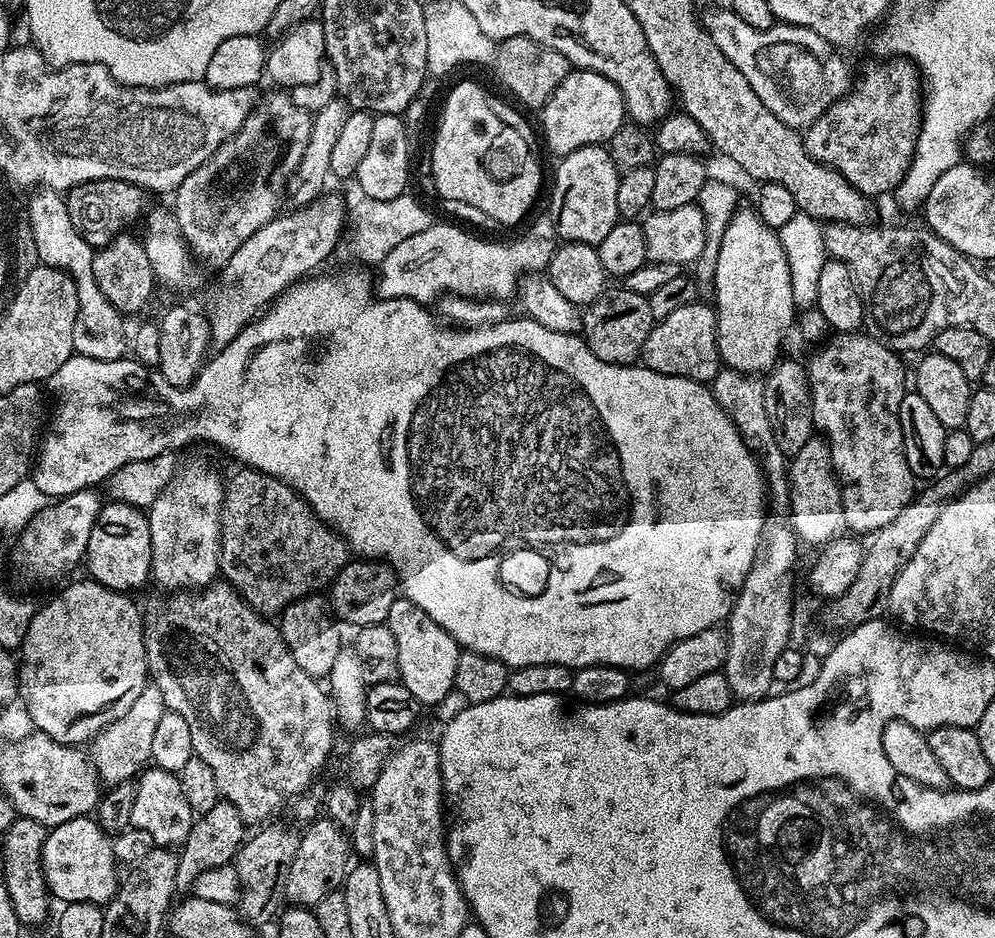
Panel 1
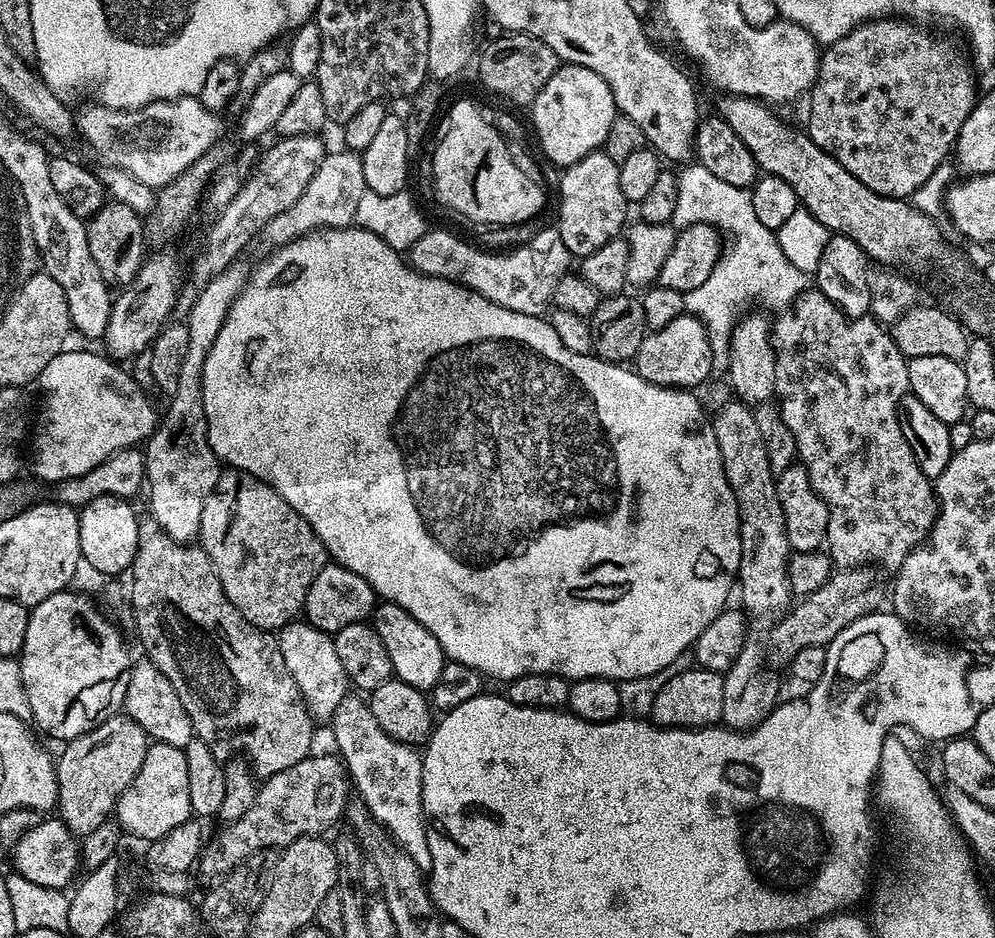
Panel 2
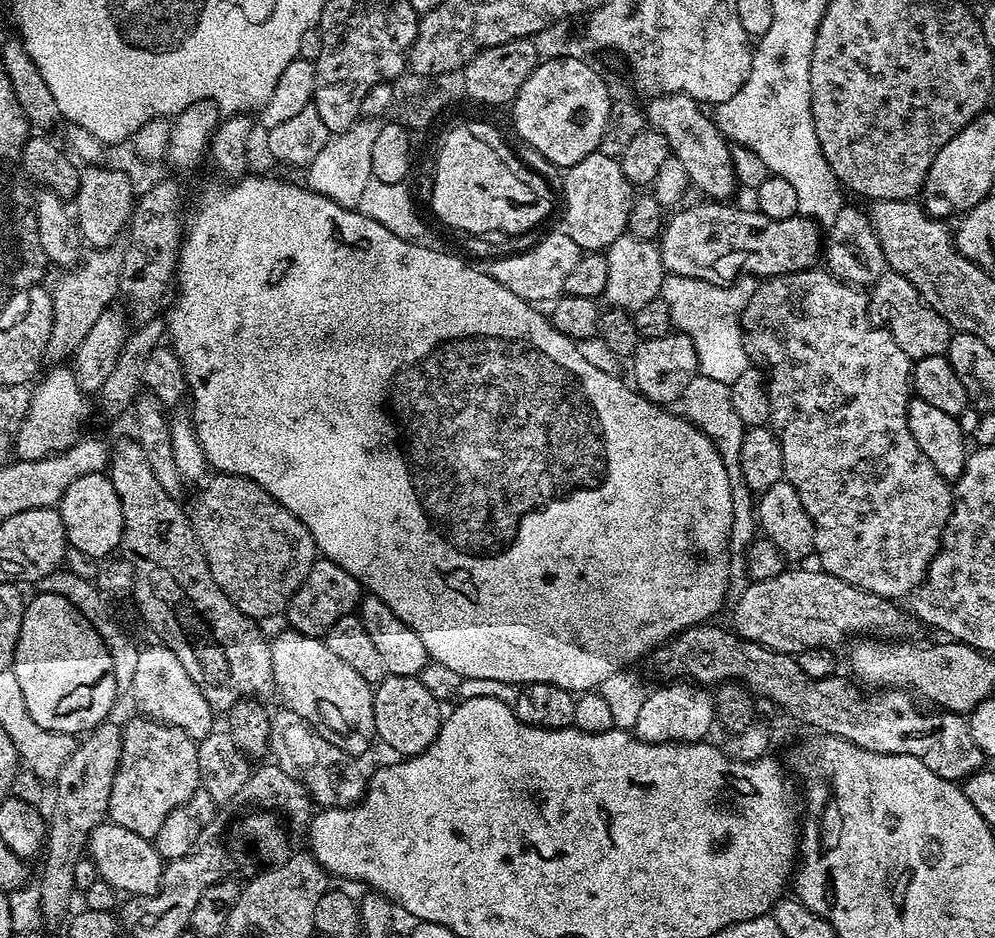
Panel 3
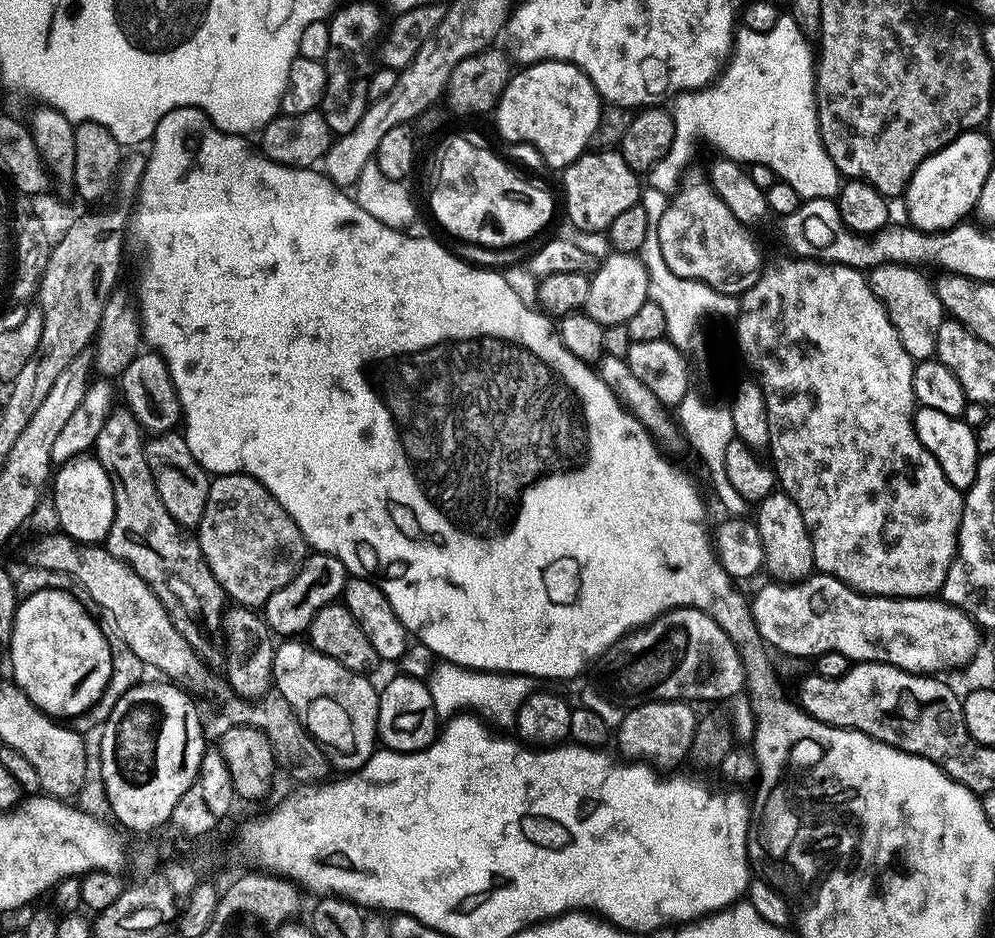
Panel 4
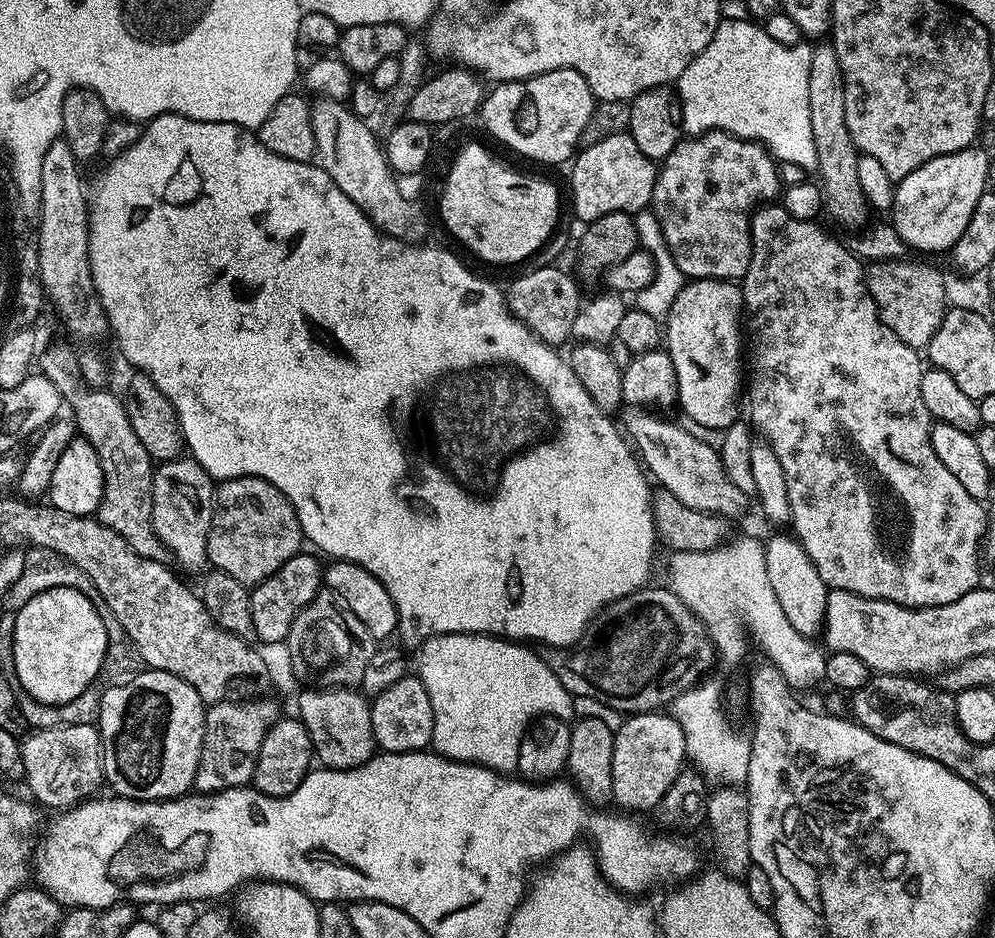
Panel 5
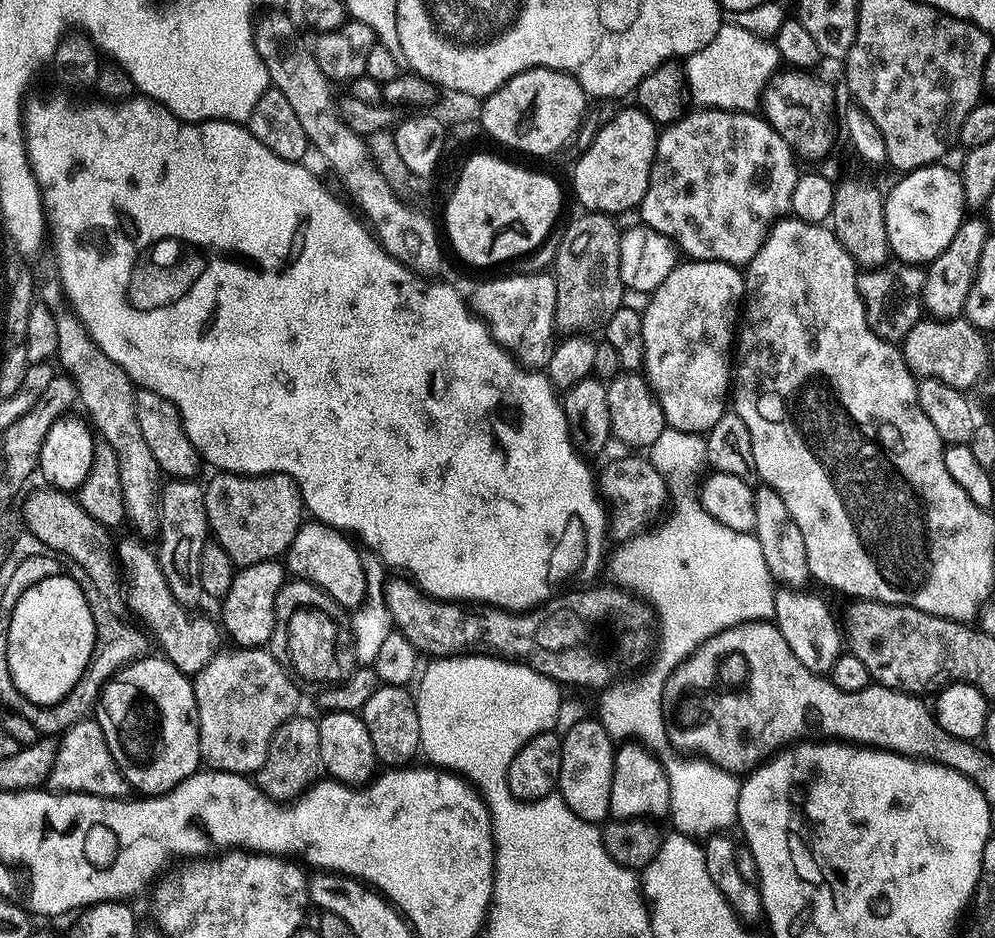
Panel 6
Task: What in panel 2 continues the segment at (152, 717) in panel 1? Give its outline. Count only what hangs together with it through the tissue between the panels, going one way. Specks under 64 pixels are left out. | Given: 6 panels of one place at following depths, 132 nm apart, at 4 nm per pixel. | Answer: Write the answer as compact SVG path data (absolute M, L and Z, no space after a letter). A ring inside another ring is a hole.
M125 712L116 713L94 730L65 743L55 763L59 784L56 810L59 819L78 838L109 821L120 795L141 769L149 743L145 730Z

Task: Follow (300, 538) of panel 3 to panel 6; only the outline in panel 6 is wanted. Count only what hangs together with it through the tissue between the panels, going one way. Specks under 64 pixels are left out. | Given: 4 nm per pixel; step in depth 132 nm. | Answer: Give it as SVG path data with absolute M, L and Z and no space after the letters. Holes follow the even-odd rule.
M220 472L204 488L204 505L215 543L229 555L237 569L283 557L306 516L300 487L281 472Z

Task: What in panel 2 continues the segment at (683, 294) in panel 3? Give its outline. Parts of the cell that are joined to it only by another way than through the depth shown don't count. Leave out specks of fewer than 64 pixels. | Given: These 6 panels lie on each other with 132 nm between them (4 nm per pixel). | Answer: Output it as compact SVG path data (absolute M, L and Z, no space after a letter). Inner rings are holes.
M694 162L685 165L682 172L682 216L688 224L709 224L717 231L724 233L727 240L723 245L719 261L715 264L714 270L706 278L702 285L696 286L694 290L684 293L685 311L696 316L702 321L707 329L707 336L711 340L711 364L713 375L719 376L727 373L729 366L729 342L732 340L733 330L736 328L736 321L746 310L746 306L758 301L766 306L772 306L775 311L787 311L795 304L797 297L810 286L810 276L794 266L789 258L782 251L775 232L759 221L755 216L754 202L751 189L738 186L731 186L729 183L711 174L707 168Z

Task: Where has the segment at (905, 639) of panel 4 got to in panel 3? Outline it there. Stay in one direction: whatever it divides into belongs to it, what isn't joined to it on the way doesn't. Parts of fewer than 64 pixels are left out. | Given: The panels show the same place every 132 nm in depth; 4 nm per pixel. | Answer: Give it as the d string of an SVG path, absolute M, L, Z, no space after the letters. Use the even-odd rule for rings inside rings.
M796 566L793 570L785 570L782 574L778 574L774 578L769 580L752 580L749 583L749 588L741 594L736 600L736 609L732 612L732 624L731 627L734 629L737 636L741 640L752 640L756 644L763 644L764 647L772 649L774 652L786 652L789 654L799 654L802 650L810 650L814 646L822 646L823 648L831 648L833 646L840 646L847 636L852 636L851 638L904 638L908 632L908 620L910 621L910 616L903 607L897 606L891 600L883 600L880 596L875 596L870 594L866 590L861 588L855 588L850 582L842 582L842 578L834 578L829 572L823 570L815 570L816 572L811 572L810 569L804 568L808 566Z

